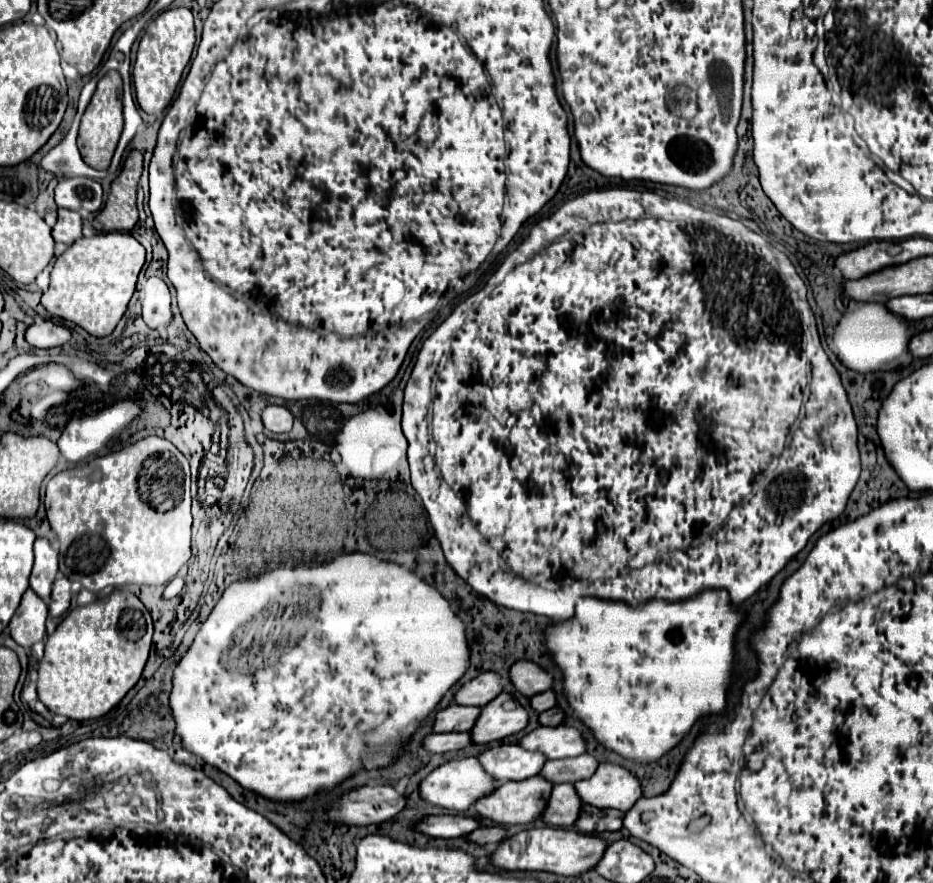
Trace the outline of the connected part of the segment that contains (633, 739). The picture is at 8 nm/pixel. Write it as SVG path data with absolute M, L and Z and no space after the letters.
M725 591L701 593L685 605L649 601L637 609L625 603L581 599L575 611L573 619L559 621L545 631L547 649L565 675L567 699L575 715L611 751L633 761L655 761L673 749L701 715L725 709L725 695L733 681L733 639L743 621L739 611L729 609Z

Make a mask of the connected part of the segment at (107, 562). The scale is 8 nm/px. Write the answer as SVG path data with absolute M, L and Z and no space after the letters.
M155 435L145 437L129 449L91 459L87 465L75 469L61 471L47 483L45 507L49 523L61 541L59 571L65 577L79 581L91 593L99 593L107 585L165 585L187 563L191 557L191 501L173 501L171 509L159 511L149 507L139 497L137 485L145 459L149 459L149 455L165 453L171 447L173 445L167 439Z

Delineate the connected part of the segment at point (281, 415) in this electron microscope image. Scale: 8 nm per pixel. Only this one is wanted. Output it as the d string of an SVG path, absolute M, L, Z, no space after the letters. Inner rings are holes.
M267 405L263 411L263 425L273 433L287 433L293 427L293 415L283 405Z

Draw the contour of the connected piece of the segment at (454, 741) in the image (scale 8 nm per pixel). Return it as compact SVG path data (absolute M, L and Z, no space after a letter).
M433 733L425 739L425 749L431 753L445 753L463 749L471 743L471 733Z

